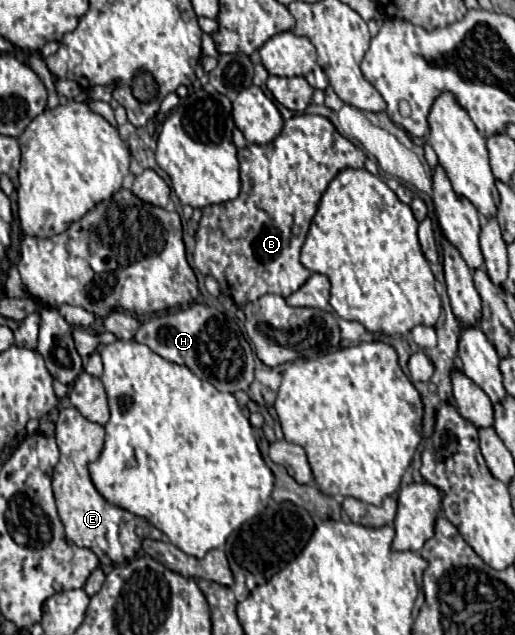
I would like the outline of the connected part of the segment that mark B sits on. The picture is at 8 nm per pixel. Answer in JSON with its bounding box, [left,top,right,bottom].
[193,114,365,308]

